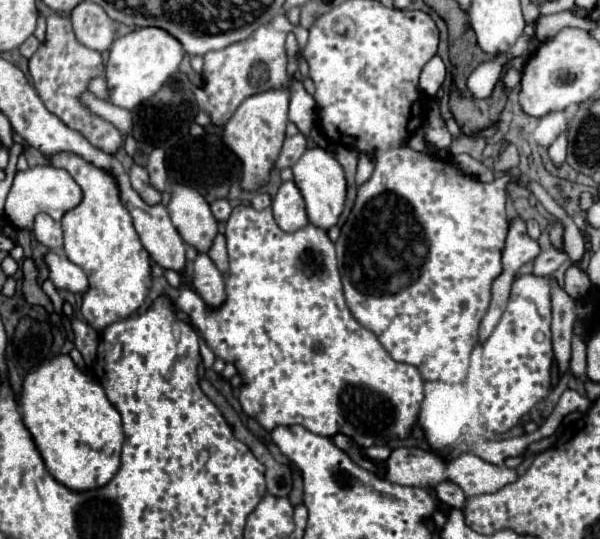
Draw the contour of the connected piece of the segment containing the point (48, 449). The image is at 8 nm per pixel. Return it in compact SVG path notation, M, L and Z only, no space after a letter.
M58 355L44 363L40 369L25 375L19 401L22 421L30 431L36 449L40 451L46 471L70 491L92 491L104 487L120 469L120 451L124 443L124 431L120 413L108 401L104 389L86 373L82 373L68 355Z

